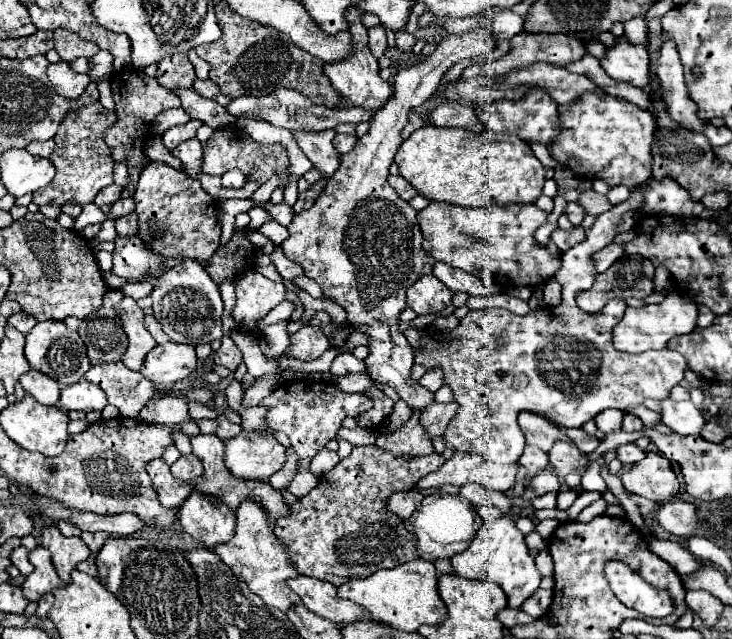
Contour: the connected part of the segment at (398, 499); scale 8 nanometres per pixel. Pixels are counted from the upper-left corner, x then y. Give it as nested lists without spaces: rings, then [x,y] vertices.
[[[405,491],[405,493],[395,493],[385,501],[387,511],[395,513],[401,519],[409,519],[409,515],[413,515],[413,511],[417,509],[417,505],[421,503],[421,493],[419,491]]]

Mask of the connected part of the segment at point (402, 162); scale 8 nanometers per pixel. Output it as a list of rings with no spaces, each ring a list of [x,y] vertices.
[[[421,127],[405,139],[395,155],[399,175],[431,201],[445,201],[461,207],[529,205],[541,195],[545,169],[531,147],[517,135],[471,133],[465,129]]]

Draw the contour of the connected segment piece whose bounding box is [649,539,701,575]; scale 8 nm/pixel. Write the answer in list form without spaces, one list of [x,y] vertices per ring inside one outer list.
[[[651,539],[649,549],[655,555],[659,555],[663,561],[667,561],[679,575],[691,575],[701,567],[701,563],[689,551],[685,551],[679,543]]]

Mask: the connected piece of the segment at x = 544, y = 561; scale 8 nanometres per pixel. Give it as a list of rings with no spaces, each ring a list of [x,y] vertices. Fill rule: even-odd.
[[[543,549],[537,557],[535,557],[535,563],[537,563],[537,569],[541,575],[553,575],[553,561],[551,561],[551,555],[547,549]]]

